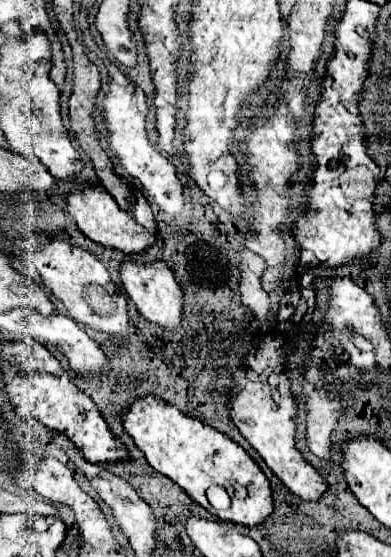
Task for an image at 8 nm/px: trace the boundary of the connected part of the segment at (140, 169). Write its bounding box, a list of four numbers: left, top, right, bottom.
[103,71,183,215]

